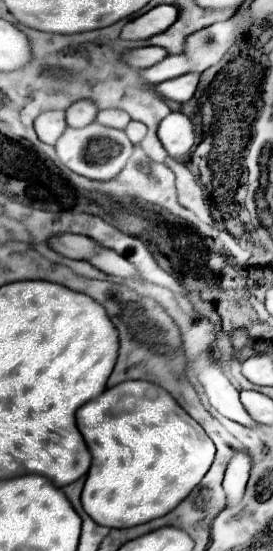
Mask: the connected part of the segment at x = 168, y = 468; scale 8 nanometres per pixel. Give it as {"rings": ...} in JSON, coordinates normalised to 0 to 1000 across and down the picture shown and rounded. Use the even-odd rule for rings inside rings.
{"rings":[[[476,690],[476,693],[447,693],[418,704],[396,704],[381,715],[366,715],[359,722],[315,730],[308,737],[286,740],[278,748],[278,762],[286,762],[286,777],[330,813],[330,824],[337,824],[337,846],[330,846],[330,857],[315,864],[315,878],[308,878],[308,889],[300,889],[300,918],[315,926],[315,933],[330,940],[344,940],[344,947],[359,947],[366,955],[396,955],[396,958],[476,958],[476,955],[498,955],[498,951],[527,951],[527,947],[549,947],[579,936],[601,936],[615,933],[623,926],[637,926],[637,918],[652,918],[696,893],[703,886],[747,868],[747,860],[762,857],[762,849],[777,846],[784,838],[784,824],[791,824],[791,809],[784,802],[762,795],[762,788],[747,784],[747,777],[579,697],[557,697],[557,693],[535,693],[535,690]]]}

